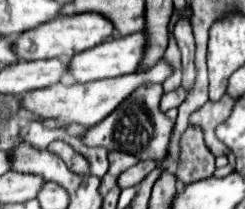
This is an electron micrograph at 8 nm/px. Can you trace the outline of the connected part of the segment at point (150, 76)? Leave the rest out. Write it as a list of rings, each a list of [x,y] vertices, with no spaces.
[[[162,58],[158,60],[152,68],[148,70],[140,70],[136,74],[126,74],[120,78],[110,78],[110,80],[94,80],[94,82],[86,82],[86,84],[62,84],[58,82],[56,86],[44,88],[44,90],[36,90],[30,96],[26,96],[22,100],[24,110],[40,116],[40,118],[54,118],[60,120],[62,126],[68,124],[84,124],[84,126],[94,126],[98,122],[102,122],[108,114],[112,114],[116,110],[116,106],[120,106],[134,90],[138,90],[140,86],[152,86],[152,84],[164,84],[164,80],[174,72],[174,68]]]

